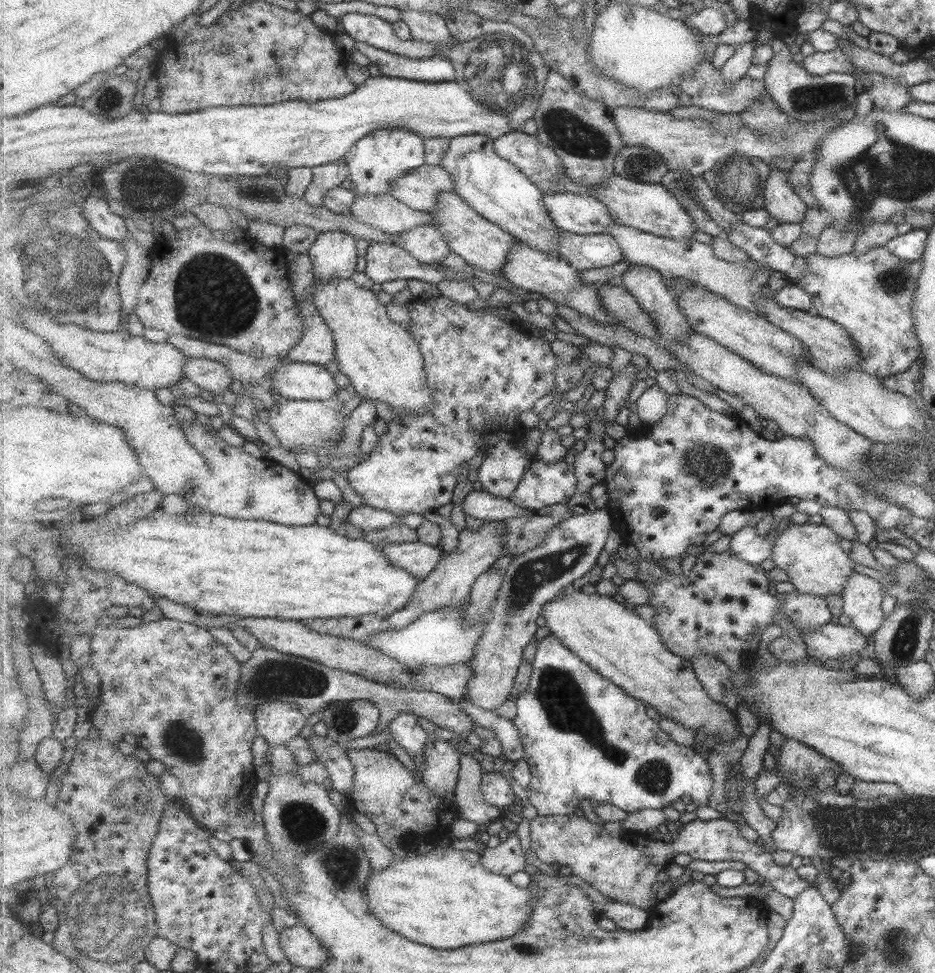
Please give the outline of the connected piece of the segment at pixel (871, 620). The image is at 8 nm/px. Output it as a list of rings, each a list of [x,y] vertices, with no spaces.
[[[855,571],[847,577],[839,595],[843,600],[842,613],[849,617],[851,628],[865,637],[879,629],[879,626],[883,623],[883,614],[881,614],[881,608],[879,608],[881,588],[879,588],[876,580]]]

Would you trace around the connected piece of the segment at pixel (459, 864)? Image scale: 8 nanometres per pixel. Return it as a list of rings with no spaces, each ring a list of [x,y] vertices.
[[[445,836],[437,847],[426,854],[406,851],[405,857],[393,861],[385,871],[375,873],[371,870],[370,880],[365,885],[371,912],[405,938],[439,950],[455,950],[471,944],[497,942],[523,932],[534,916],[529,889],[515,886],[509,877],[487,871],[482,864],[481,852],[453,850],[451,841],[452,839]]]

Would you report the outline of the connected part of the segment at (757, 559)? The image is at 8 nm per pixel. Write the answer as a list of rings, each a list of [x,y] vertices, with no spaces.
[[[761,509],[752,512],[752,519],[745,528],[731,536],[728,551],[739,560],[759,565],[772,555],[774,542],[757,535],[757,524],[761,522]]]

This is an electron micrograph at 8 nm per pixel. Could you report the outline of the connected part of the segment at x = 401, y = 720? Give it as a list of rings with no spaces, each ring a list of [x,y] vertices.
[[[413,713],[397,715],[389,723],[388,730],[392,734],[392,740],[403,747],[415,761],[417,771],[422,772],[424,769],[423,751],[429,736],[419,726],[418,715]]]

